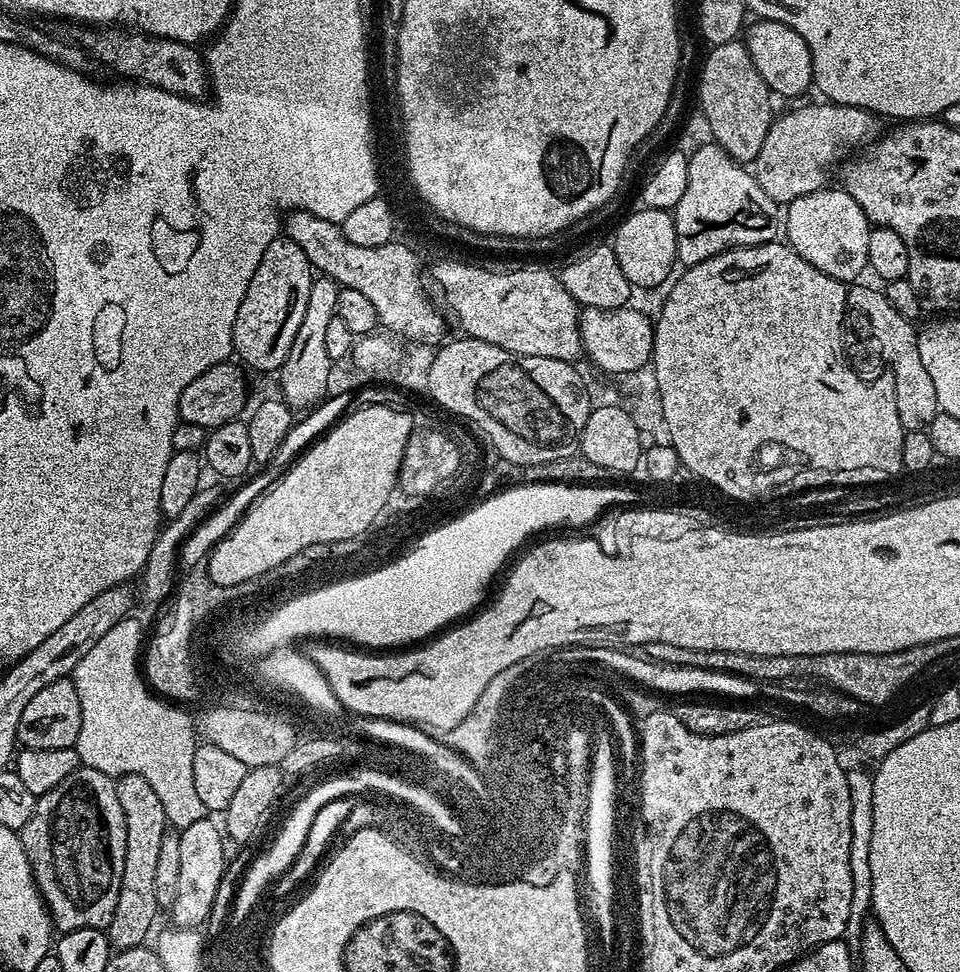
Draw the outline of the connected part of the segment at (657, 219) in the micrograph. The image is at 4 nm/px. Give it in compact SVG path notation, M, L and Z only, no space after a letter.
M643 206L637 207L637 212L632 212L616 228L616 237L610 240L614 254L618 258L618 266L622 266L622 274L631 282L633 289L656 288L668 275L673 275L672 267L677 267L676 258L676 221L672 212L663 212Z

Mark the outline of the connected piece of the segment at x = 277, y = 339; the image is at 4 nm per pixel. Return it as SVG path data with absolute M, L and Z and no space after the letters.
M281 234L274 242L270 242L270 246L266 246L266 254L262 254L262 262L258 262L258 270L254 270L254 278L250 278L250 286L246 286L246 294L238 306L238 318L234 318L232 350L237 357L241 356L239 359L245 365L248 363L256 372L279 373L282 362L286 362L286 354L290 354L294 334L298 334L298 325L306 314L306 302L310 298L313 279L313 266L306 254L302 254L298 242Z

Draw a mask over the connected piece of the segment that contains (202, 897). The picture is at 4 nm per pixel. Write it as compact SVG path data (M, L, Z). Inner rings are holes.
M205 818L186 826L179 833L179 873L177 894L170 909L171 923L178 928L201 927L200 923L212 912L216 904L216 895L220 892L220 883L224 880L224 844L226 836L221 825Z

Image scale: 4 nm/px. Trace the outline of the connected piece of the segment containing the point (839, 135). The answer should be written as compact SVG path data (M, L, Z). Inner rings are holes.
M831 102L819 103L812 104L809 108L796 108L785 116L777 115L766 134L766 142L762 142L762 150L758 150L758 158L754 161L756 181L778 205L786 206L794 198L802 198L802 194L810 194L814 190L825 187L829 183L828 171L836 163L837 167L853 150L871 145L881 135L881 121L866 109Z

